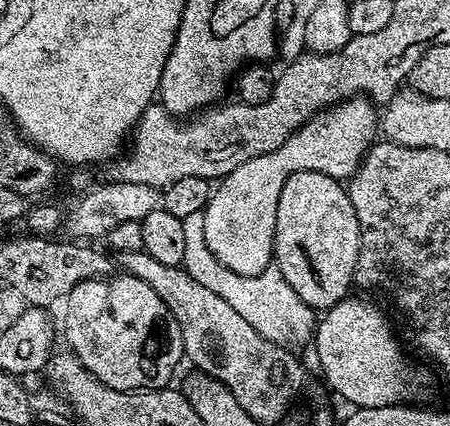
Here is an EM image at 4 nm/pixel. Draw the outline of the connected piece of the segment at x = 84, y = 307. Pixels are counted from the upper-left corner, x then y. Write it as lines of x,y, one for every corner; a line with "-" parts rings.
128,275
96,277
73,287
65,298
67,304
67,341
75,357
93,376
109,387
138,391
161,389
172,384
175,368
184,360
181,327
162,302
162,298
137,277

